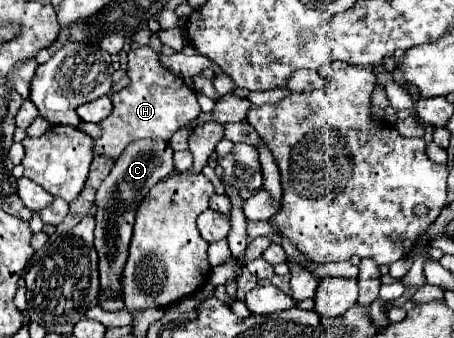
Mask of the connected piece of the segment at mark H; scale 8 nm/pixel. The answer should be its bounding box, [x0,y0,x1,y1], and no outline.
[93,45,199,161]

